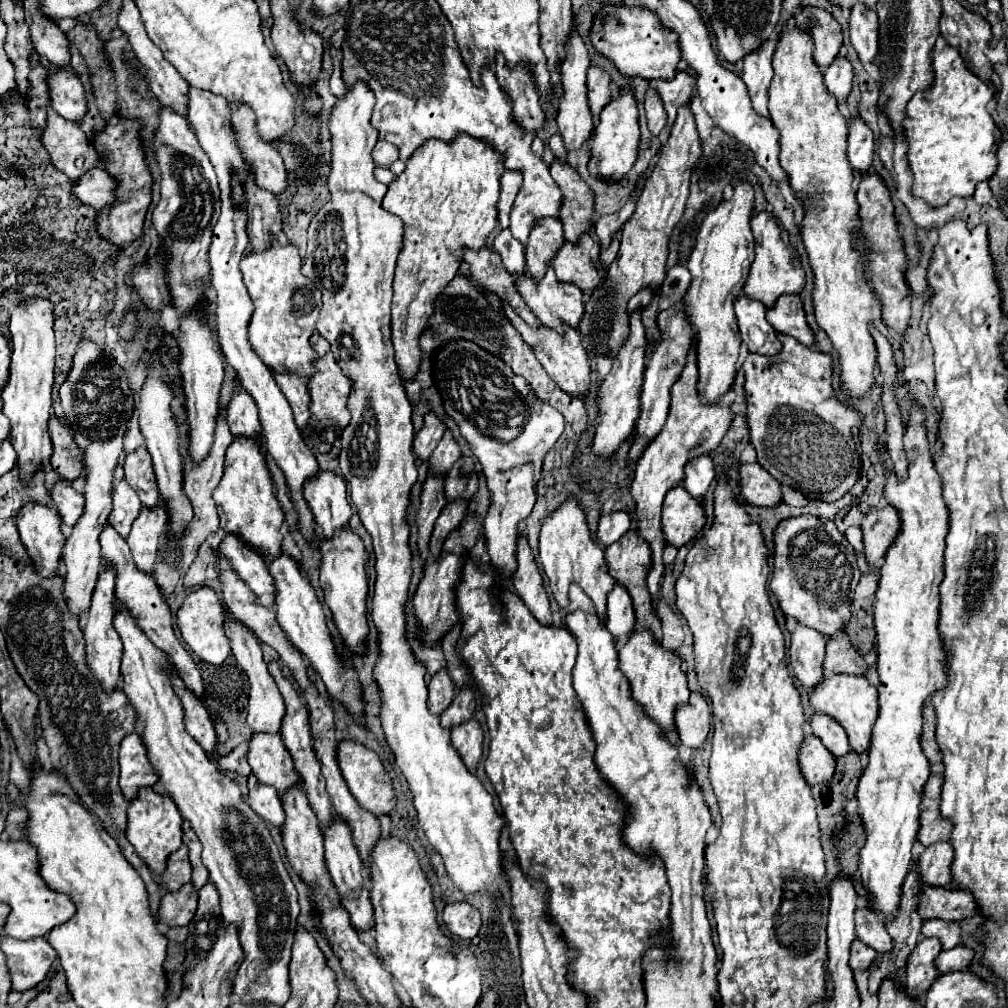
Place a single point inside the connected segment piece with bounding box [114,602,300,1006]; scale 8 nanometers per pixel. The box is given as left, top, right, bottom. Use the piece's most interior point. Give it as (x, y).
(256, 893)

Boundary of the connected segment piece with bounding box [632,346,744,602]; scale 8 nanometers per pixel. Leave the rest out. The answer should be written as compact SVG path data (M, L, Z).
M690 346L690 352L686 356L686 364L674 382L672 390L672 402L670 402L670 414L666 424L662 426L660 434L644 448L642 456L636 460L636 470L634 470L634 480L632 480L632 496L636 500L636 522L638 522L638 534L652 546L654 554L654 566L648 574L648 590L656 602L658 598L658 580L664 572L662 564L662 552L666 546L666 540L662 536L662 502L668 490L678 486L682 482L682 468L686 466L688 460L700 456L700 454L710 454L712 450L718 448L720 440L728 432L734 412L730 410L732 404L744 402L744 394L738 396L734 386L716 402L702 402L698 396L698 364L696 364L696 348Z

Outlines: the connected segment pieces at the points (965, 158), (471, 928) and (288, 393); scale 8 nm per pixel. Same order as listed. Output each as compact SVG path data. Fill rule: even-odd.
M952 46L936 50L932 60L934 84L930 90L914 94L906 106L902 126L908 138L908 164L914 174L912 194L930 206L946 206L954 196L970 198L978 182L994 176L1002 132L988 112L988 102L996 96L994 82L982 82L972 74Z
M454 902L444 908L444 924L450 930L450 934L458 940L472 940L480 926L482 926L482 916L480 912L470 906L468 902Z
M274 372L274 380L280 386L286 400L290 402L298 428L304 428L304 424L310 418L310 396L308 396L306 380L286 372Z

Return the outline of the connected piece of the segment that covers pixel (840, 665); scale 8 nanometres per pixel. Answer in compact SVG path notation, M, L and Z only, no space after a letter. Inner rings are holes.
M838 636L828 640L824 658L824 676L832 674L866 674L868 664L860 650L848 640L848 636Z

